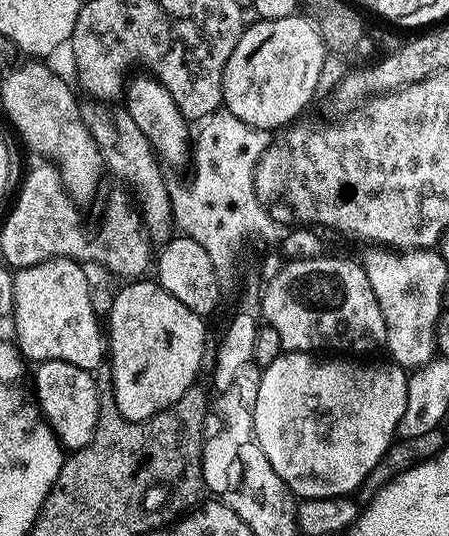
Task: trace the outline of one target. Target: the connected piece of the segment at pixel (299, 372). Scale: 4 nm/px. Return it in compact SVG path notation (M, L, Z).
M285 351L282 352L271 364L264 366L261 382L259 383L259 399L255 399L253 408L253 418L255 419L255 435L259 447L263 447L263 455L271 463L273 470L287 483L290 493L298 498L307 497L343 497L346 495L356 494L356 489L366 484L370 477L372 469L379 463L385 452L395 440L397 433L397 424L407 407L407 387L409 378L406 370L402 366L394 363L392 360L373 361L370 365L364 365L361 361L344 361L344 356L337 355L332 361L329 355L314 355L309 351Z

